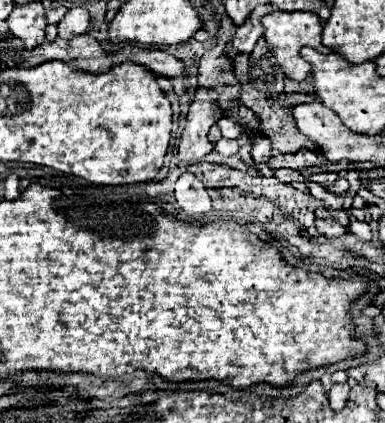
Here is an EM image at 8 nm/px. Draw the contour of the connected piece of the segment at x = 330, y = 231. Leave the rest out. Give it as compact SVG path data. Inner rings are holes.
M315 218L315 226L327 238L339 238L339 236L343 236L347 232L347 228L343 228L335 218L325 218L325 220Z

